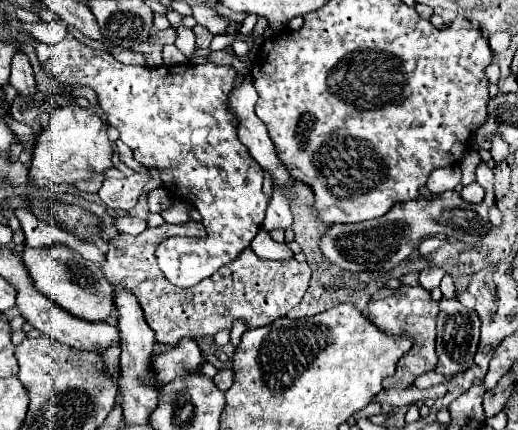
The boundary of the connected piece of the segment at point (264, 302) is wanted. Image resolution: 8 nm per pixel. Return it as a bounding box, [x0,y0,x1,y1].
[101,222,310,344]

